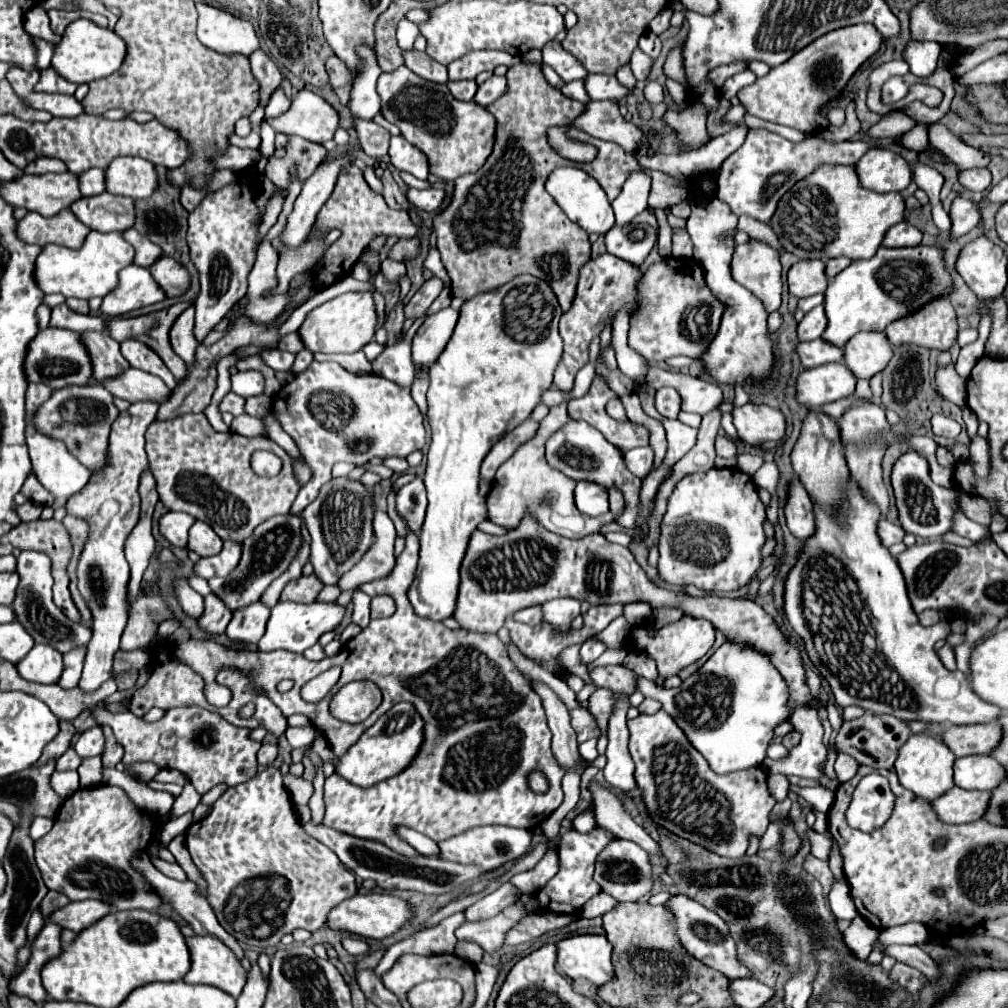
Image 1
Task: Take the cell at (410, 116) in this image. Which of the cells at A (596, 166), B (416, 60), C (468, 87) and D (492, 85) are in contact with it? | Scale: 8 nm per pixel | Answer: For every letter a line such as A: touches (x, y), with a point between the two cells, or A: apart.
A: touches (492, 146)
B: touches (423, 78)
C: touches (455, 97)
D: touches (479, 104)

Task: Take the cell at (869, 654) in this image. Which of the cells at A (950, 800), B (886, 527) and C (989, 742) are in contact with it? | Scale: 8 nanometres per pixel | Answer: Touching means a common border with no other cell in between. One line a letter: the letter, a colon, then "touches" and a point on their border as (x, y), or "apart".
A: apart
B: touches (879, 535)
C: touches (970, 724)

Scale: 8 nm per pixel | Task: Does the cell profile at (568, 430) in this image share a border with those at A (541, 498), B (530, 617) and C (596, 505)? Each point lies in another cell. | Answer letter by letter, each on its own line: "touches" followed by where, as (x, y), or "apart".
A: touches (545, 457)
B: apart
C: touches (594, 482)

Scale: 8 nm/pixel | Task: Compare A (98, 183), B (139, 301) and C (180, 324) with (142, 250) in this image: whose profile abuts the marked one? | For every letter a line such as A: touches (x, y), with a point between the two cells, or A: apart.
A: apart
B: touches (140, 266)
C: apart

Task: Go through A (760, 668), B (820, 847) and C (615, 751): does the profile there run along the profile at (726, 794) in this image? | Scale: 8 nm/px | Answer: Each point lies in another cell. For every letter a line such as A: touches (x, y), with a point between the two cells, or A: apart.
A: touches (700, 752)
B: apart
C: touches (631, 755)

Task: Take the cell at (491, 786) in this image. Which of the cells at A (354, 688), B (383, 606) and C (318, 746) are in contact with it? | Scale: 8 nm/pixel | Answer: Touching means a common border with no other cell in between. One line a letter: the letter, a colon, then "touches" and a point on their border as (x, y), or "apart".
A: touches (371, 712)
B: touches (394, 605)
C: touches (331, 748)

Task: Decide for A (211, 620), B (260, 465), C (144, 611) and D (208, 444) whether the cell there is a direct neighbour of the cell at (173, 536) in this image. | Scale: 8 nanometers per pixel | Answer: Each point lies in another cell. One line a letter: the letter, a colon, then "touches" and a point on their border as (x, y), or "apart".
A: apart
B: apart
C: apart
D: touches (185, 512)

